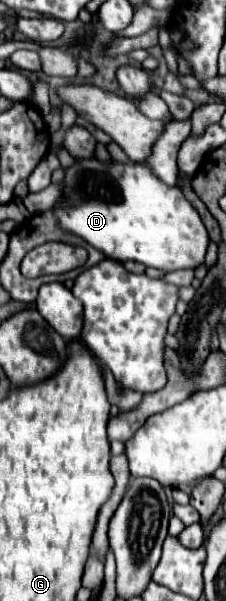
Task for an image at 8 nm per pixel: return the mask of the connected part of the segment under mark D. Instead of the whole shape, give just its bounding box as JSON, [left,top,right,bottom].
[52,157,208,271]

